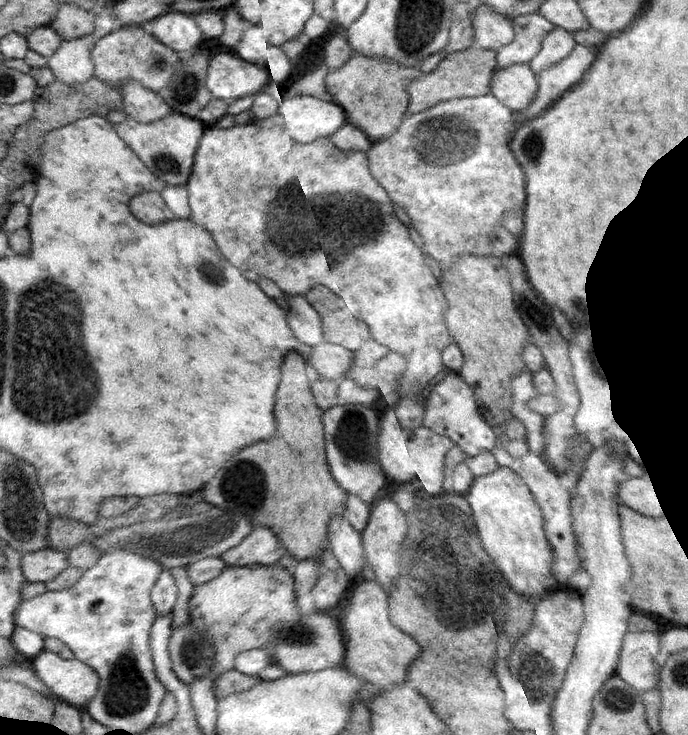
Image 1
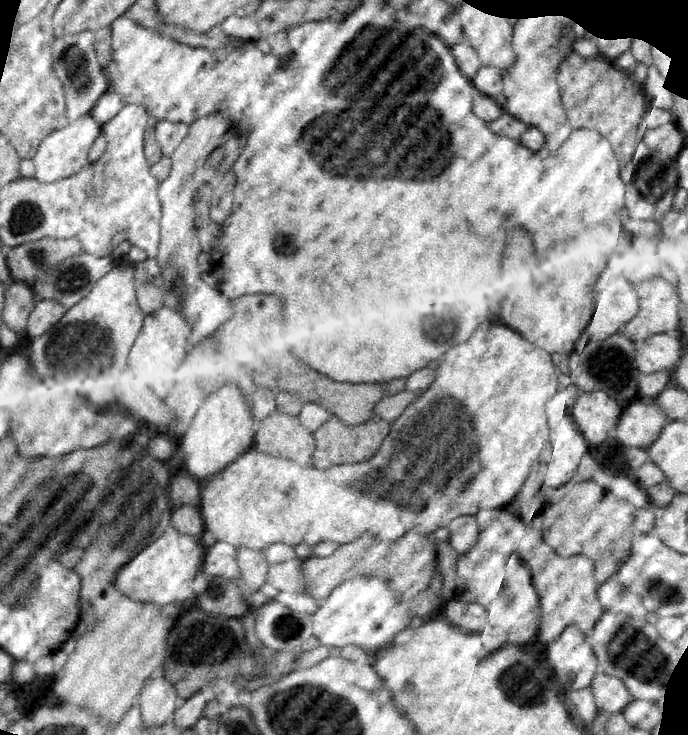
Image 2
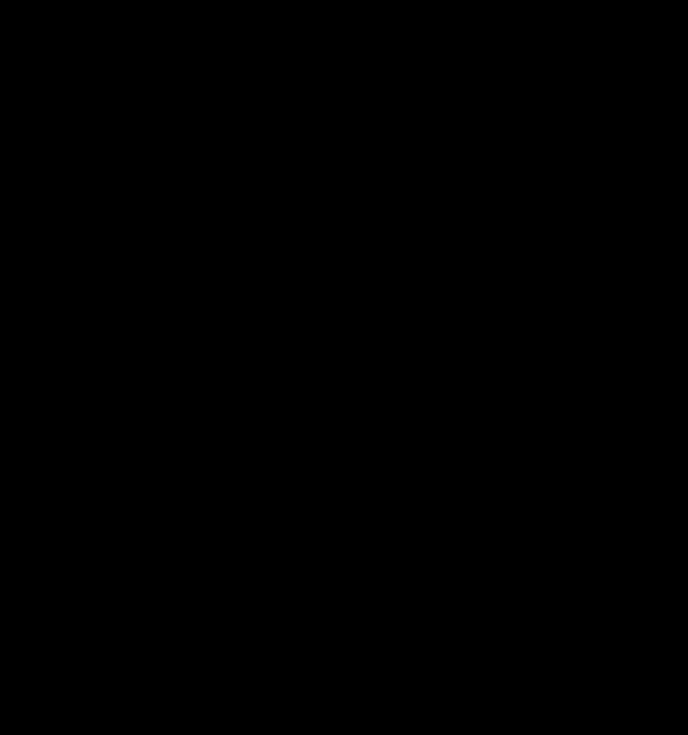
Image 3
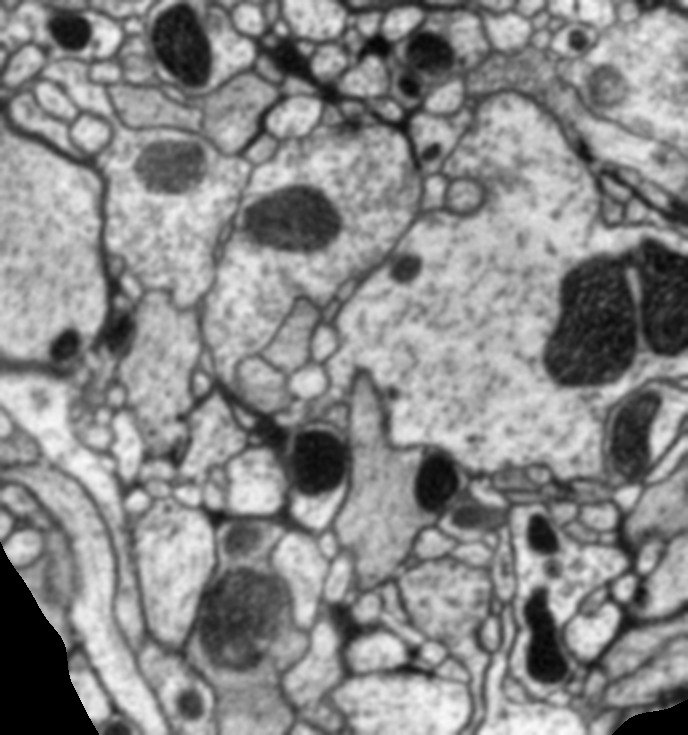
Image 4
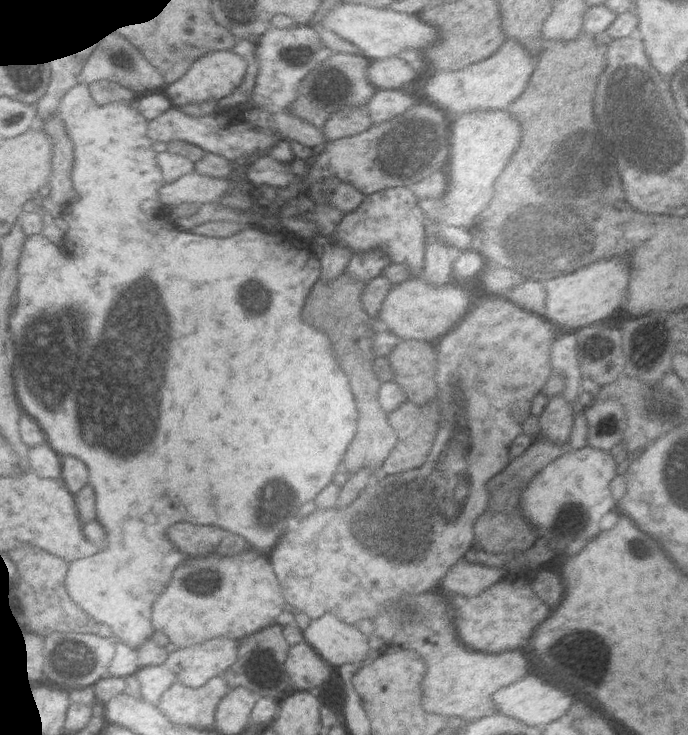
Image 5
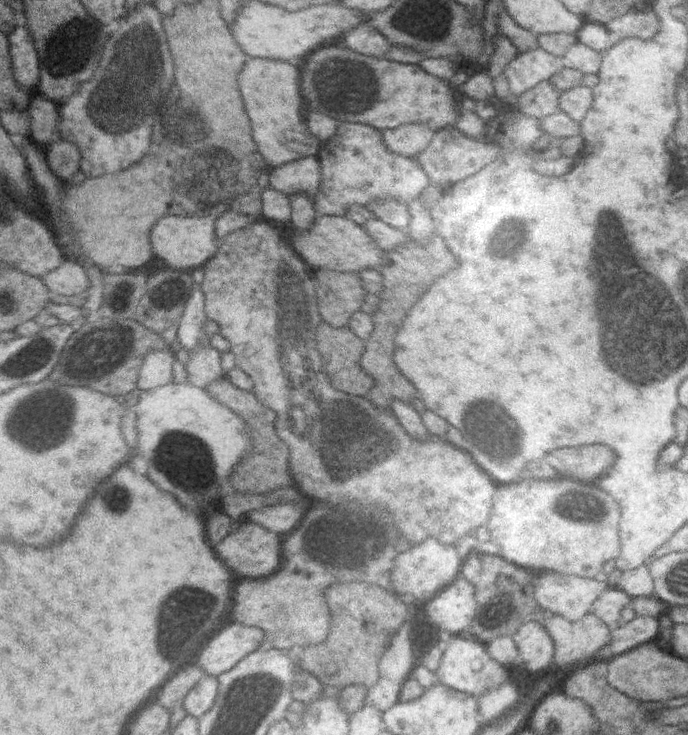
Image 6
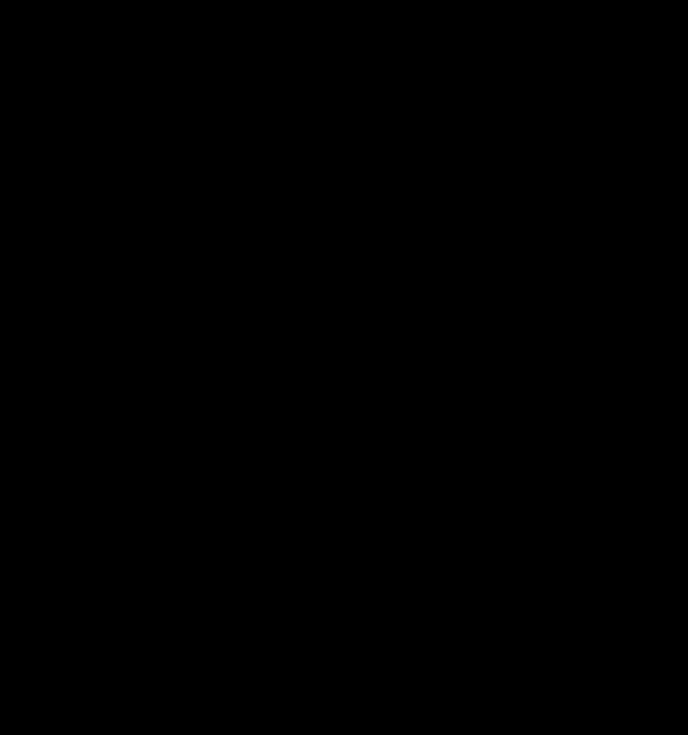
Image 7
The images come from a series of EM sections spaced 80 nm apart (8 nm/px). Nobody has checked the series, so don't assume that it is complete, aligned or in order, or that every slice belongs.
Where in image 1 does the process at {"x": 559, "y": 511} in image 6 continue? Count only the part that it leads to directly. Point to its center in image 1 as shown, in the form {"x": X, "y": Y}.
{"x": 168, "y": 148}

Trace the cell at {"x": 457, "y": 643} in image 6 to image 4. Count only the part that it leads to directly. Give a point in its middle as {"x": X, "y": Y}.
{"x": 328, "y": 60}

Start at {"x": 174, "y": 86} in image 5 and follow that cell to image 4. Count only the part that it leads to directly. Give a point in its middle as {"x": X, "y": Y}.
{"x": 586, "y": 636}

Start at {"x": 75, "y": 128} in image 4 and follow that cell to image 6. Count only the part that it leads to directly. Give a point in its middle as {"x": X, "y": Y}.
{"x": 231, "y": 644}

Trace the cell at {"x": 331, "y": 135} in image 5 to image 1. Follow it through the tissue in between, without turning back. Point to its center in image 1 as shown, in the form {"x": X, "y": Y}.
{"x": 192, "y": 657}

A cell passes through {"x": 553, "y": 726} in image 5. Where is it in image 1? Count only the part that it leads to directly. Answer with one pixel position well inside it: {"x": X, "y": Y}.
{"x": 530, "y": 30}

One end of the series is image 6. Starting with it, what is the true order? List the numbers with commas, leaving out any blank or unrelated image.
6, 5, 2, 1, 4

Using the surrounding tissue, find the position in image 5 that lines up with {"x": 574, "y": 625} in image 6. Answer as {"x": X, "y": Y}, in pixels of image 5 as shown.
{"x": 191, "y": 697}

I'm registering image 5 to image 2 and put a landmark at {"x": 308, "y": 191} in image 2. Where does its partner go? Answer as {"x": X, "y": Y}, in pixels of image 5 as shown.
{"x": 204, "y": 306}

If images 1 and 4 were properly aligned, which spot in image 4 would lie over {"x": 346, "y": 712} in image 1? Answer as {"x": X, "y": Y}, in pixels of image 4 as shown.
{"x": 365, "y": 723}

